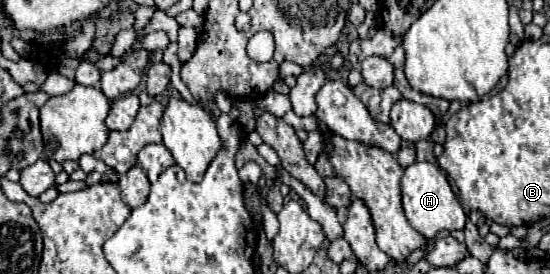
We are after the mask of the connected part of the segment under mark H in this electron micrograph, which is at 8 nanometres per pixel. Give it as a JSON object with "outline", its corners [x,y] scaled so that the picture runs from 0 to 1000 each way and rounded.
{"outline":[[[755,588],[751,602],[744,602],[729,653],[729,704],[733,704],[733,763],[736,763],[740,807],[773,872],[787,872],[798,843],[827,843],[827,836],[845,828],[849,785],[845,785],[838,741],[831,734],[827,704],[820,697],[813,639],[787,595]]]}

